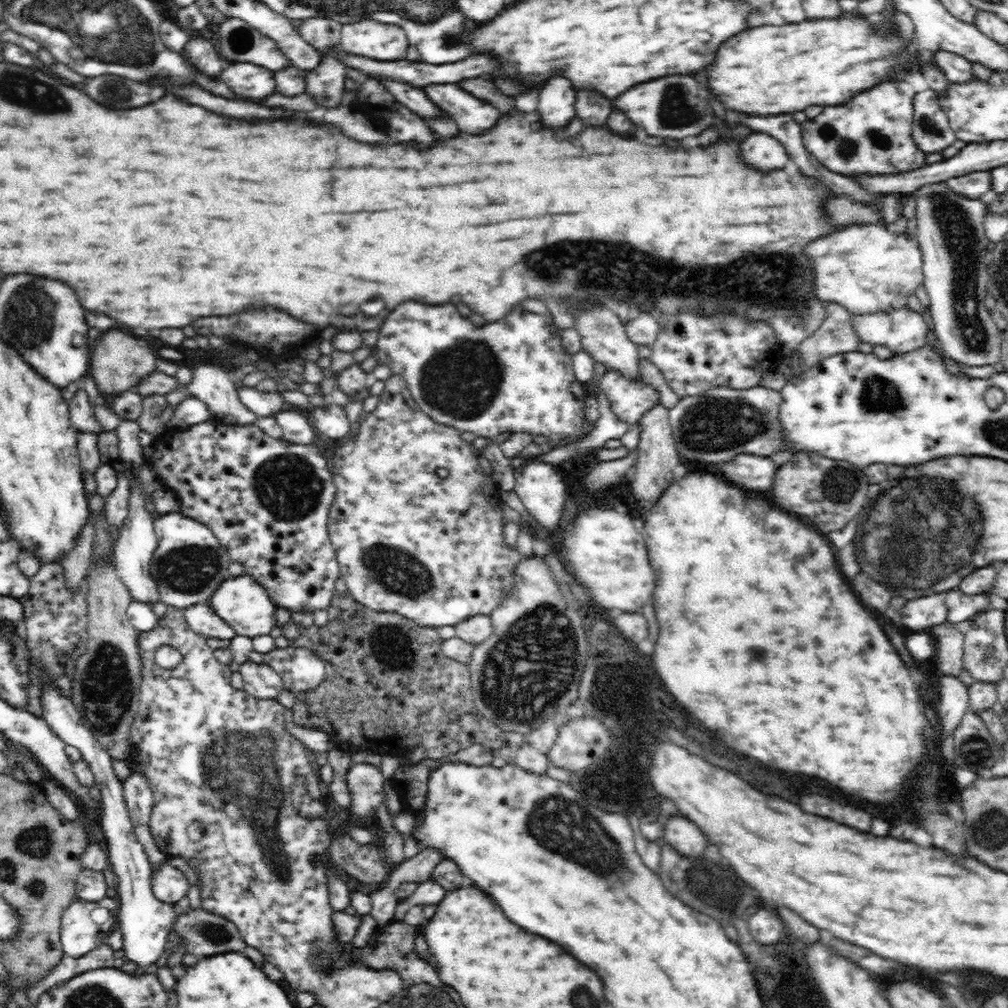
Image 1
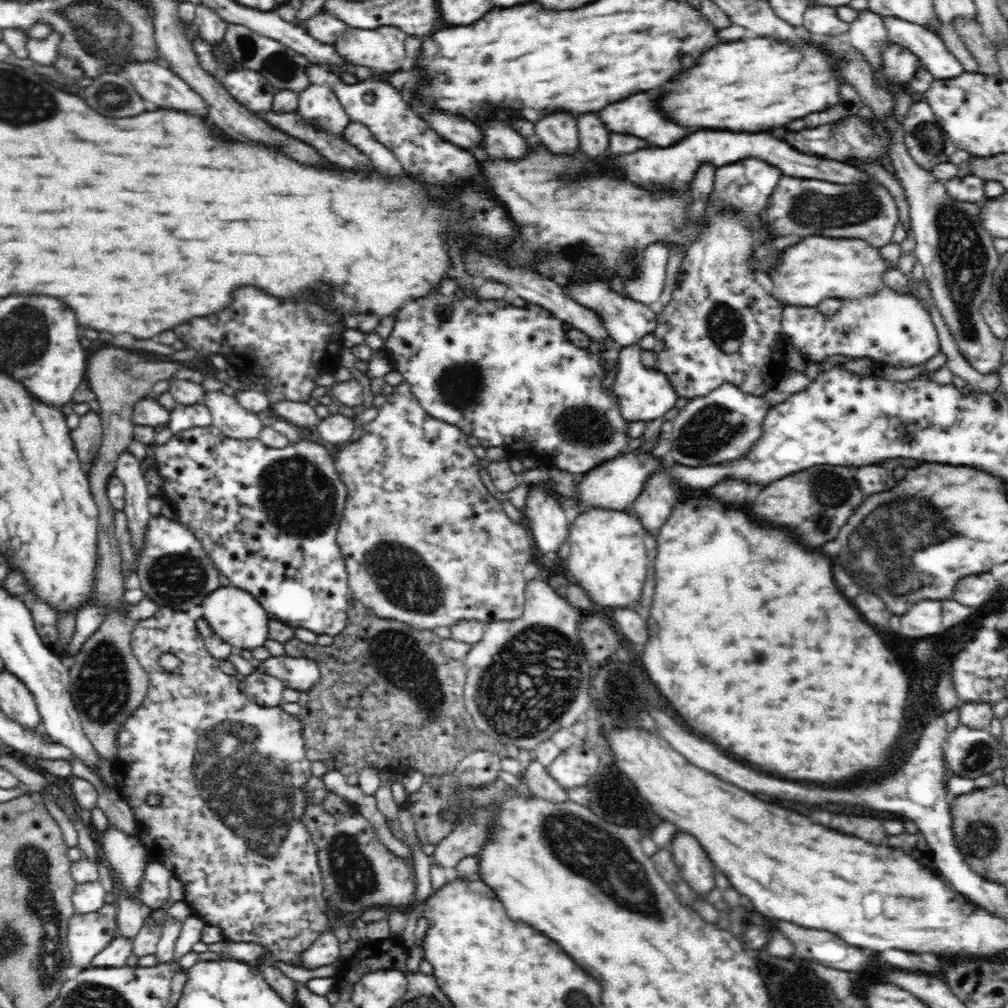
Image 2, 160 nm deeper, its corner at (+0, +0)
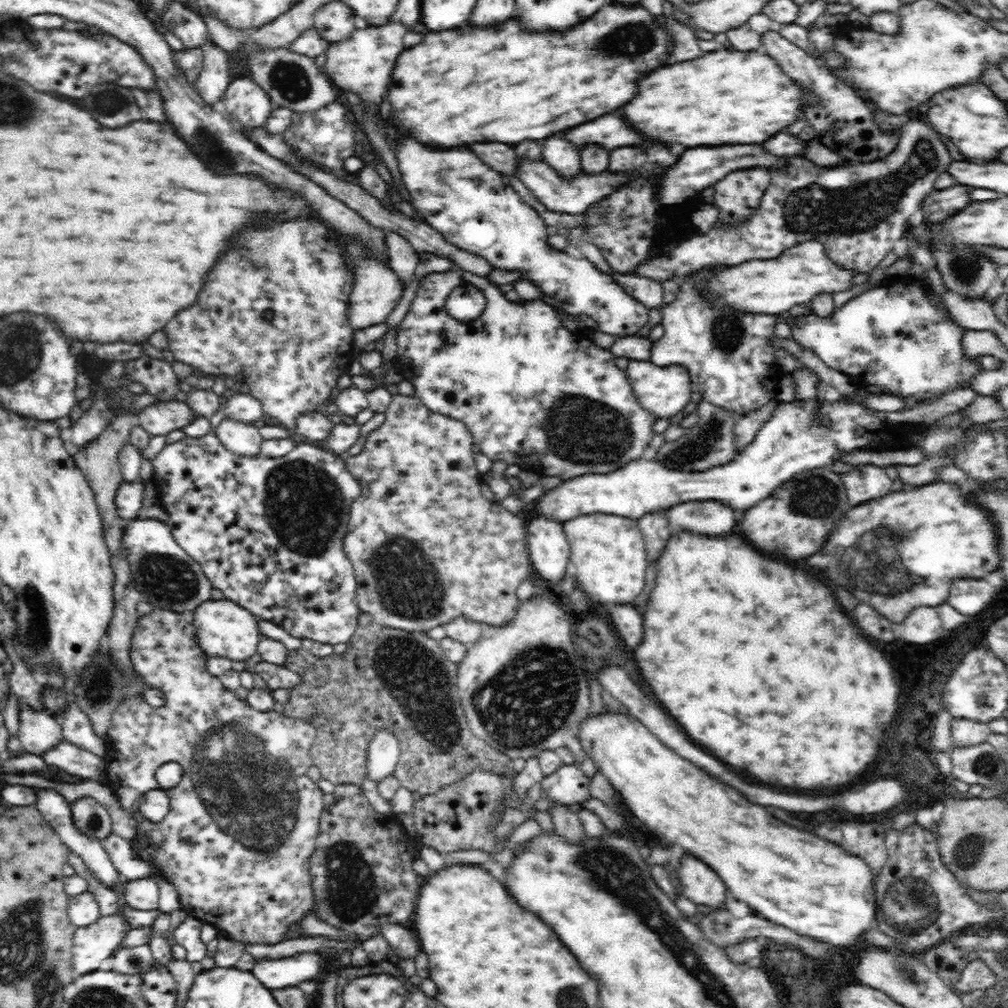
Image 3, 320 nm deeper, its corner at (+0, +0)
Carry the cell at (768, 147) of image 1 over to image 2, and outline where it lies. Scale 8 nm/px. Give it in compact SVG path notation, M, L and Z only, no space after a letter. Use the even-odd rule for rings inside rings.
M754 158L740 160L716 170L716 200L708 202L708 210L702 218L708 220L708 224L704 224L700 240L688 248L680 266L684 268L684 284L672 292L671 301L657 314L653 332L657 339L652 350L655 356L654 368L669 376L680 397L708 396L708 393L724 383L734 385L745 393L765 397L766 392L783 378L786 356L770 353L770 350L778 348L778 336L782 334L783 306L768 294L762 284L756 282L757 277L752 276L752 270L748 268L748 256L752 256L752 246L756 242L756 236L752 236L752 224L760 220L760 212L768 206L766 198L772 194L780 178L782 172L778 168Z

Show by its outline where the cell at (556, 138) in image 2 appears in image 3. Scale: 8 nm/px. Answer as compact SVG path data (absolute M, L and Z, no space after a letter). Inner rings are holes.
M556 134L546 138L546 146L544 146L544 158L550 166L554 166L556 172L560 172L560 176L564 178L574 178L580 172L580 154L578 150L562 138L564 134Z

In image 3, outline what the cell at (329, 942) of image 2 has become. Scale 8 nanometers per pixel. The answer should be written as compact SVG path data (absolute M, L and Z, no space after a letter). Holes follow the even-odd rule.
M300 953L286 958L254 958L250 972L271 991L298 986L305 980L318 980L323 975L323 957L318 953Z

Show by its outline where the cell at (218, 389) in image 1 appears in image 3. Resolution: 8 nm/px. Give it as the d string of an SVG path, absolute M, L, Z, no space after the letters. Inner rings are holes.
M224 418L215 435L229 452L238 457L261 456L263 439L259 432L259 424L235 421Z

